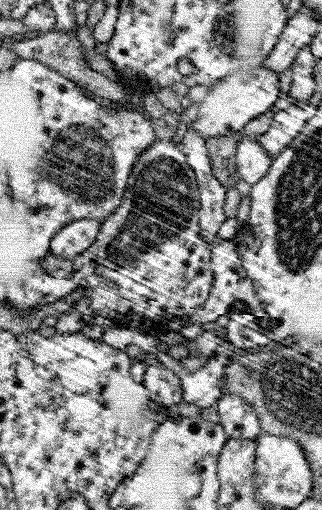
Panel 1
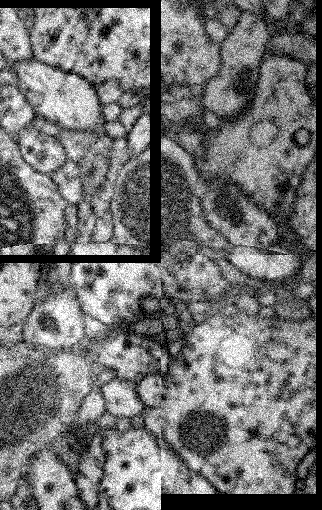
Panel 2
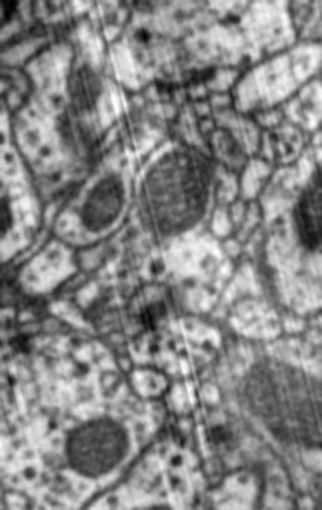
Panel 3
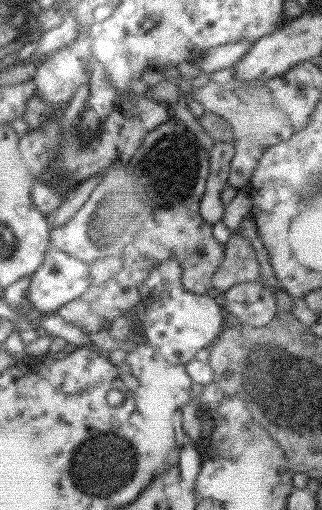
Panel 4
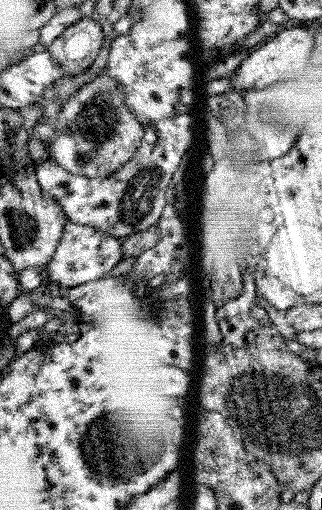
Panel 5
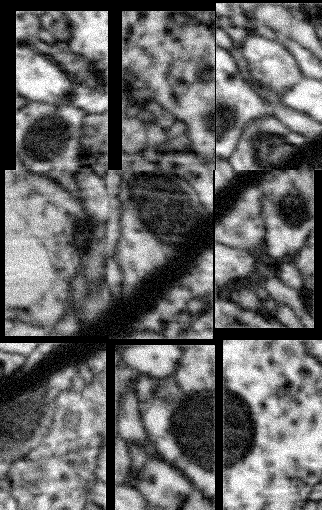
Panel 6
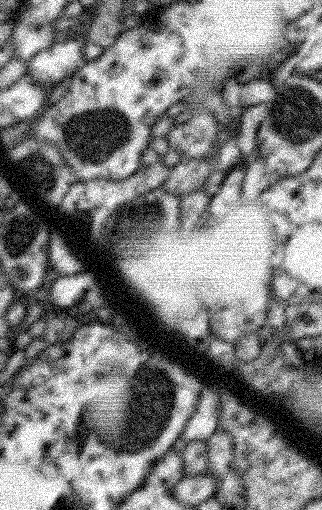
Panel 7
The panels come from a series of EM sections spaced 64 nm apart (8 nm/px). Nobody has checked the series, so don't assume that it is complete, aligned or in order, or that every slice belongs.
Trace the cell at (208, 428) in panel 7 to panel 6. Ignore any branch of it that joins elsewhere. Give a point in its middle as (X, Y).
(129, 428)

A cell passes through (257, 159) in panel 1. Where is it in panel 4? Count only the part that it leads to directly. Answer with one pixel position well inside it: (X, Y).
(249, 154)

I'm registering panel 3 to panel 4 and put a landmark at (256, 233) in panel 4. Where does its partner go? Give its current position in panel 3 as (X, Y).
(262, 252)

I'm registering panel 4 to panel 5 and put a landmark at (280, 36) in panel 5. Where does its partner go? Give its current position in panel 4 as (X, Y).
(300, 16)

